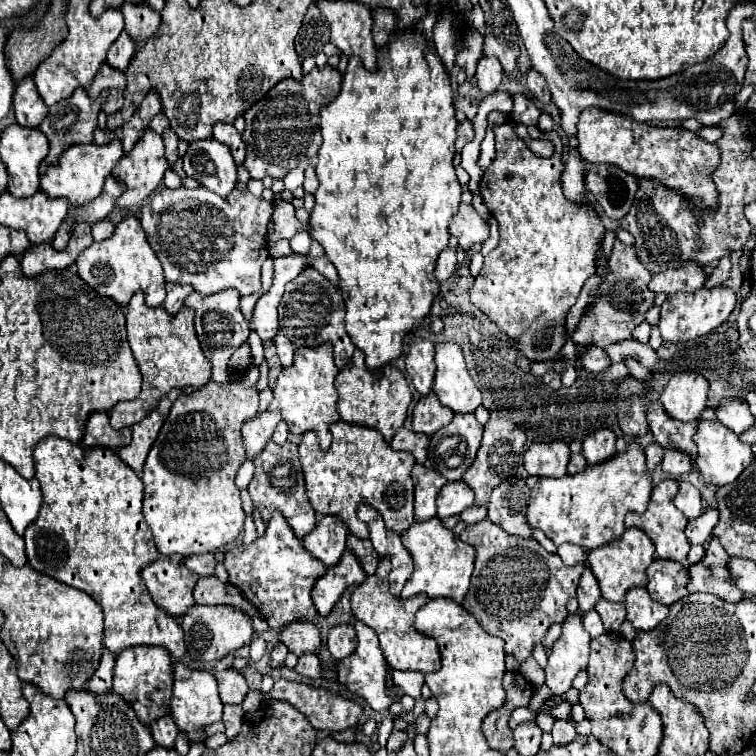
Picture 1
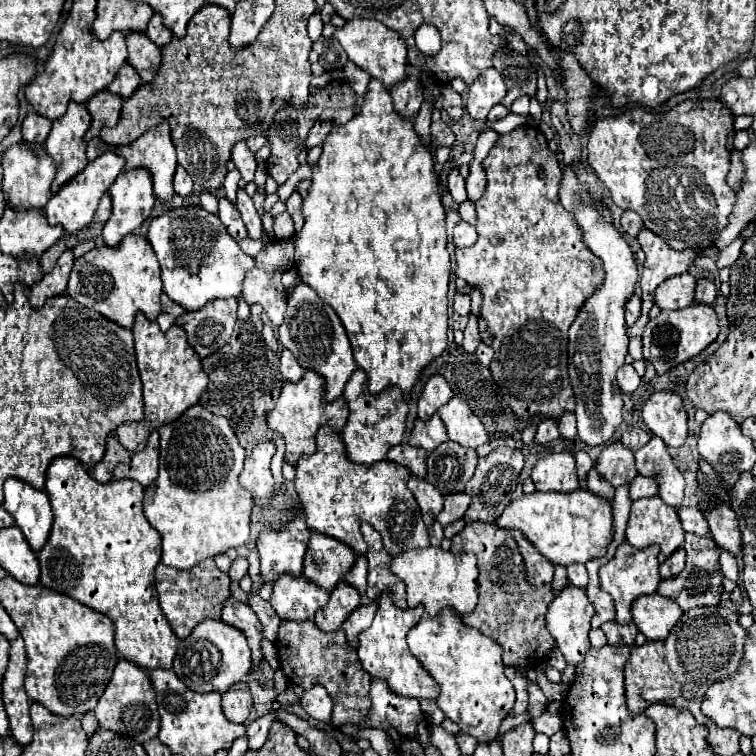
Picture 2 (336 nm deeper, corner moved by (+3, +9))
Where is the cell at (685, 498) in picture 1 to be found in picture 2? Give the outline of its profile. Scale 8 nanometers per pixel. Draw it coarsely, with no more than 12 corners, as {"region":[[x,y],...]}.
{"region":[[660,438],[634,452],[638,474],[658,496],[678,508],[684,478]]}

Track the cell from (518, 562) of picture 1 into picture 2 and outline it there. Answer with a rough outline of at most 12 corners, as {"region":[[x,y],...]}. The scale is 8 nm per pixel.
{"region":[[472,522],[480,602],[462,624],[496,640],[504,664],[534,668],[556,646],[550,586],[528,586],[516,540]]}

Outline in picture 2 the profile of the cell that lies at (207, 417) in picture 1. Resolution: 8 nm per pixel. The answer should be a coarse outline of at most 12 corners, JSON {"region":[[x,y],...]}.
{"region":[[200,404],[160,428],[144,514],[190,570],[250,538],[244,448]]}

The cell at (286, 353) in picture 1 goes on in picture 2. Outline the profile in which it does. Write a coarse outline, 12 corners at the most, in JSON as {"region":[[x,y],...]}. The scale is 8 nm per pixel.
{"region":[[290,350],[280,354],[280,372],[288,382],[304,374]]}

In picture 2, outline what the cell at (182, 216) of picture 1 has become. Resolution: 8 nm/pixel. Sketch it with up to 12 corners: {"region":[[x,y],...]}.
{"region":[[204,208],[150,222],[164,292],[238,298],[254,258]]}

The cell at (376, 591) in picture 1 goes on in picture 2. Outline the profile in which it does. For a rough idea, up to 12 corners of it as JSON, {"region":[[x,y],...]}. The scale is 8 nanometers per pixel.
{"region":[[382,594],[360,634],[362,668],[398,696],[436,700],[438,682],[406,634],[424,608],[400,610]]}

